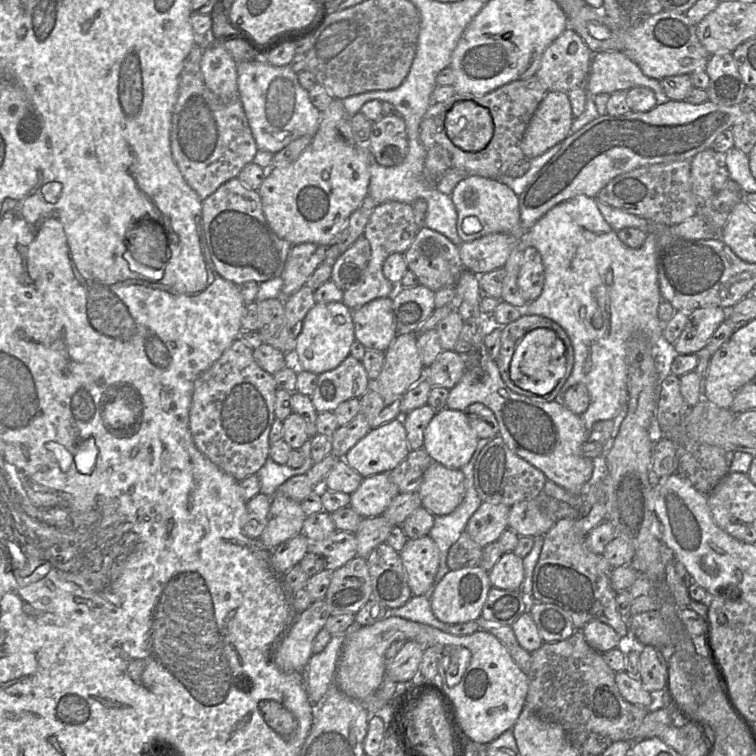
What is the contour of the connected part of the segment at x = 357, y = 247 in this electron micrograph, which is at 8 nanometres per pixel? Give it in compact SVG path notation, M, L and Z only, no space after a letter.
M361 235L332 266L332 280L342 291L361 285L371 256L371 246Z

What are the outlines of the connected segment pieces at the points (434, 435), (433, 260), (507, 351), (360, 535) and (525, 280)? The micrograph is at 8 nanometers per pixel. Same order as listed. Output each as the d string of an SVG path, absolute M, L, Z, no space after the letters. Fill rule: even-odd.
M444 408L426 427L422 448L433 462L461 469L470 461L478 440L465 412Z
M427 227L419 229L404 257L408 270L417 276L419 284L434 292L455 286L465 269L458 246Z
M523 314L516 321L501 327L501 347L498 357L496 358L496 363L501 375L502 380L507 385L507 387L513 392L531 398L533 400L538 400L542 402L550 402L557 399L565 382L572 373L574 365L574 350L566 331L556 322L549 318L545 318L539 315L527 315ZM536 328L549 328L555 331L565 346L565 357L566 357L566 370L563 377L560 379L557 387L550 392L548 395L537 395L528 390L524 390L514 384L510 378L510 363L513 354L525 337L527 333L533 331Z
M383 515L363 518L355 533L357 556L367 559L373 549L386 542L393 526Z
M531 245L525 246L517 284L522 297L528 302L536 300L542 293L545 270L539 251Z

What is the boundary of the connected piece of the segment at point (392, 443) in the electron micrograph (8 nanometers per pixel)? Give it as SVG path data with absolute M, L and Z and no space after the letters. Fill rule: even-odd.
M396 418L372 428L346 453L344 460L365 478L390 472L410 450L402 418Z

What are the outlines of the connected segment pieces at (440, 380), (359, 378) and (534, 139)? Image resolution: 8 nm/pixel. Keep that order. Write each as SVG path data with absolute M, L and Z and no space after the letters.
M443 350L436 360L425 368L425 375L433 386L450 390L466 372L466 360L463 355L453 350Z
M349 355L335 369L323 372L311 401L319 412L333 412L339 404L360 398L371 388L371 380L361 361Z
M548 91L539 104L521 143L526 159L543 154L570 134L574 117L567 93Z

